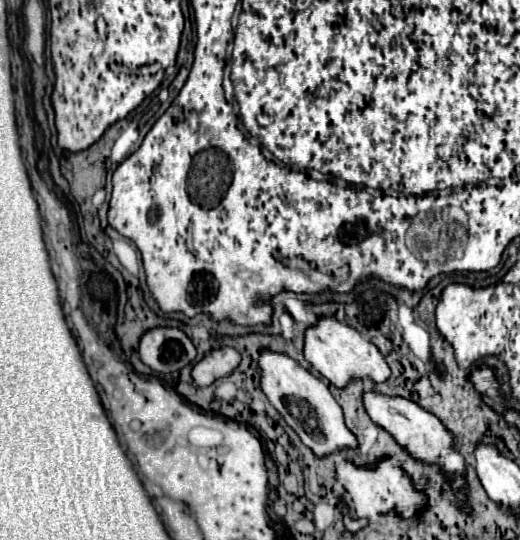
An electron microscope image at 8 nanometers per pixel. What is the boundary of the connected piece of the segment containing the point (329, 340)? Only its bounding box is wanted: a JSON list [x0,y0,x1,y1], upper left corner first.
[304,318,390,388]

